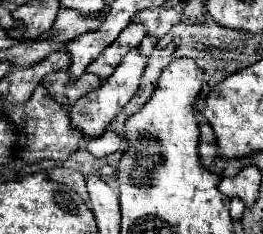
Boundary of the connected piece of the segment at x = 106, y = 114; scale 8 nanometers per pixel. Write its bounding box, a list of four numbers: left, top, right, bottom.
[70,47,148,137]

